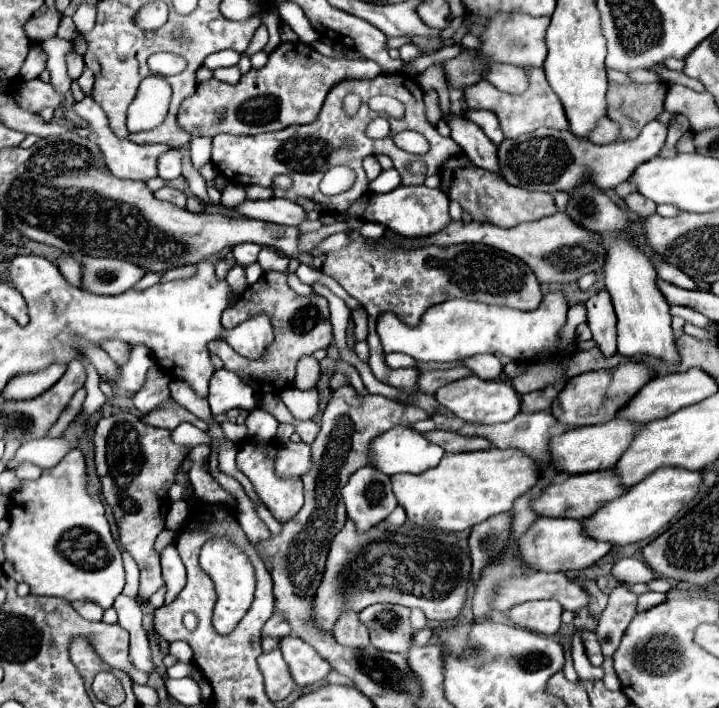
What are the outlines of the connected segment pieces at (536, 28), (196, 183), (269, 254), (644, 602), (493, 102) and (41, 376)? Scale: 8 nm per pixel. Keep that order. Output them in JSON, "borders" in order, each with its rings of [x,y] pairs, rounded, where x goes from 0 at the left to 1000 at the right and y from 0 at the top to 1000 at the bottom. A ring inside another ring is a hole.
{"borders":[[[[694,20],[680,28],[680,37],[669,48],[669,73],[683,82],[683,88],[705,88],[713,93],[752,93],[761,68],[758,68],[758,42],[764,37],[761,23],[733,23],[733,20]]],[[[261,208],[246,209],[253,220],[253,247],[260,254],[266,271],[285,288],[293,288],[293,291],[310,291],[307,285],[296,285],[288,274],[288,261],[285,253],[270,237],[264,225],[264,213]]],[[[363,350],[357,370],[366,379],[366,384],[377,384],[377,381],[396,384],[399,381],[399,362],[382,356],[380,350]]],[[[900,836],[889,842],[886,855],[886,866],[894,864],[914,853],[925,849],[925,839],[915,836]]],[[[733,96],[733,110],[736,110],[736,121],[727,133],[694,130],[677,113],[669,113],[669,116],[663,116],[658,121],[650,121],[644,127],[647,144],[658,155],[683,155],[683,158],[688,158],[694,172],[697,172],[697,184],[700,184],[702,195],[719,195],[725,189],[733,189],[733,186],[741,186],[741,184],[752,181],[752,178],[775,181],[775,184],[791,184],[791,169],[786,164],[783,147],[775,138],[775,133],[766,127],[755,96]]],[[[79,514],[79,517],[63,520],[60,525],[21,531],[21,537],[15,537],[15,542],[10,542],[10,548],[4,551],[4,562],[10,568],[46,565],[46,562],[57,559],[60,554],[65,554],[76,540],[82,540],[82,534],[88,528],[90,528],[90,517]]]]}

